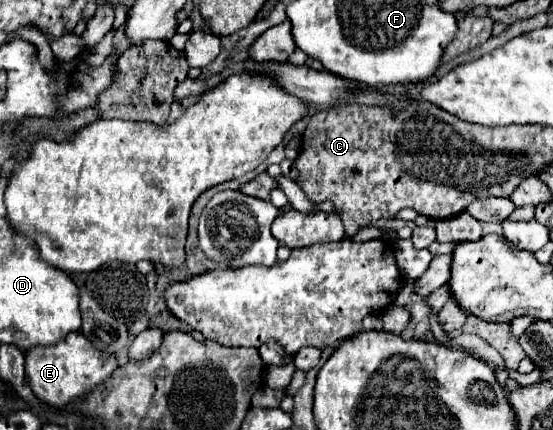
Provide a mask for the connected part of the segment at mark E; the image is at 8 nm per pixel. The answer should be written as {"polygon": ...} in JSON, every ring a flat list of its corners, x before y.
{"polygon":[[69,332,69,336,57,344,25,350,27,384,41,402,55,408,63,408,65,404,71,404,73,400,85,396,91,388,103,384,115,368,117,368,115,356,93,348,81,332]]}

